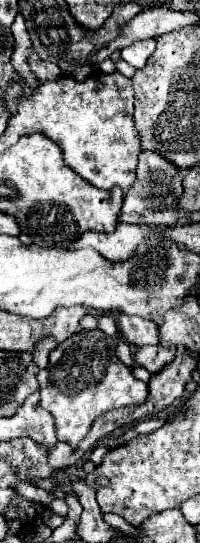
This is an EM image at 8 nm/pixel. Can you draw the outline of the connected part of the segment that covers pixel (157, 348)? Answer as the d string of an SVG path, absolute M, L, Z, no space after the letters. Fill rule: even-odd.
M155 344L155 346L139 346L135 348L135 364L147 368L149 372L159 372L159 368L163 368L165 364L169 364L175 356L175 348L171 346L163 346L163 344Z

